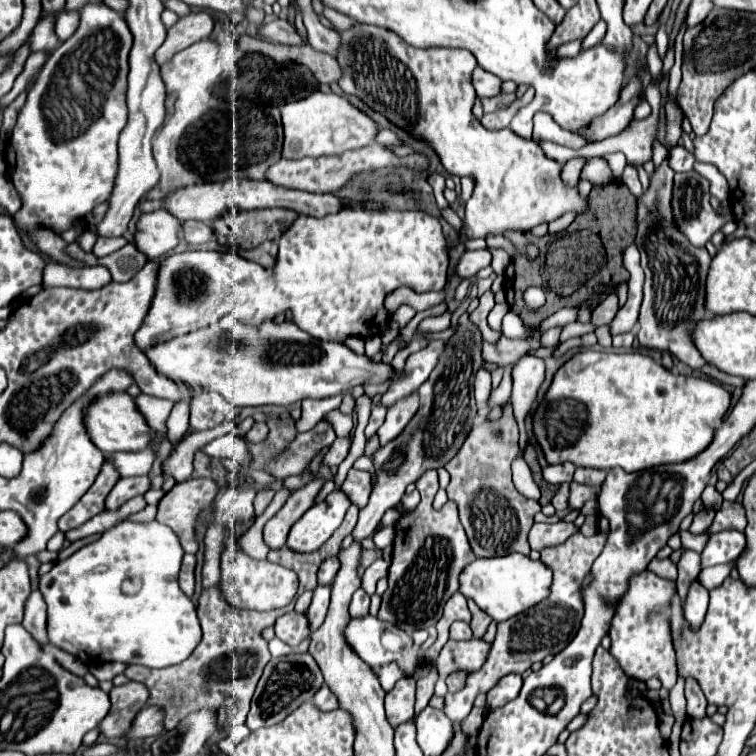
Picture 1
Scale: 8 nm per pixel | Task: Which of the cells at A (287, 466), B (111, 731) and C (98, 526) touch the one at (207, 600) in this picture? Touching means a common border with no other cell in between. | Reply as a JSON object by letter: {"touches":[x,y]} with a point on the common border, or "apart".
{"A":"apart","B":{"touches":[146,687]},"C":"apart"}

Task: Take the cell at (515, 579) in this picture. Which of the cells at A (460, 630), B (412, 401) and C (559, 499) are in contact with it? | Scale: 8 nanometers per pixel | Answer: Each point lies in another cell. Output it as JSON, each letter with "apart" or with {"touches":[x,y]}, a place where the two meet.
{"A":"apart","B":"apart","C":"apart"}

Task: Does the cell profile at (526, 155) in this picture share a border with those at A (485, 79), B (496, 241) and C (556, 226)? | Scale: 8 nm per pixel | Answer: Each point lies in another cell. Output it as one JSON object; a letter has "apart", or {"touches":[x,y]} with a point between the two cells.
{"A":{"touches":[472,83]},"B":{"touches":[493,234]},"C":{"touches":[562,215]}}

